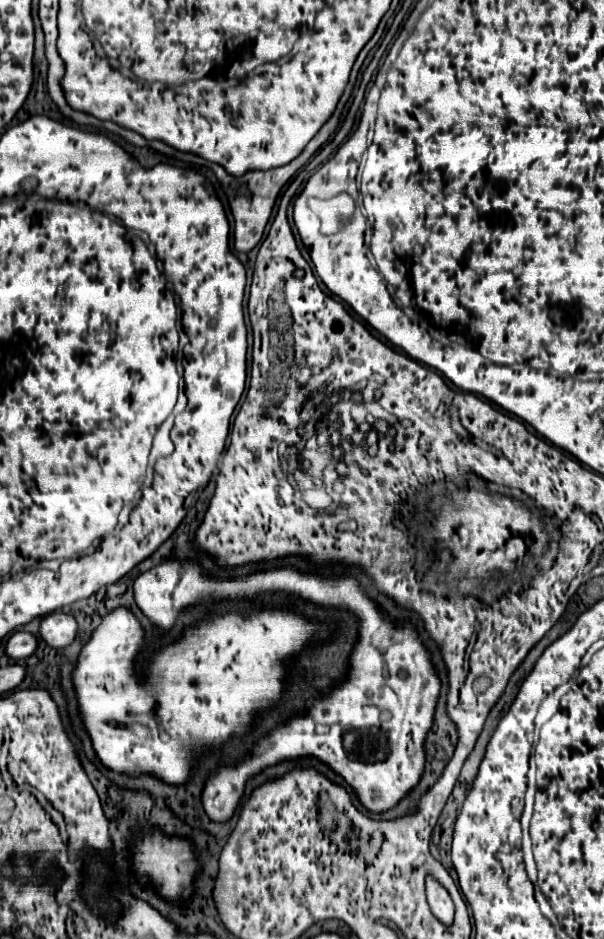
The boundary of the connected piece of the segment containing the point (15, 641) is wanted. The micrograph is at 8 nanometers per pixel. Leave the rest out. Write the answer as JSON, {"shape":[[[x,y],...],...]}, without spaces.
{"shape":[[[14,632],[14,634],[8,638],[8,642],[6,642],[4,654],[6,654],[8,658],[14,658],[14,660],[26,658],[26,656],[30,656],[30,654],[36,650],[36,644],[38,644],[36,636],[28,634],[28,632]]]}

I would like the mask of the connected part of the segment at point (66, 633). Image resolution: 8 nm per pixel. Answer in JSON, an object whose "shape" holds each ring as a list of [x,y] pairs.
{"shape":[[[58,610],[58,612],[52,612],[42,618],[38,636],[52,648],[64,648],[74,640],[76,632],[78,632],[76,620],[68,614],[64,614],[62,610]]]}

